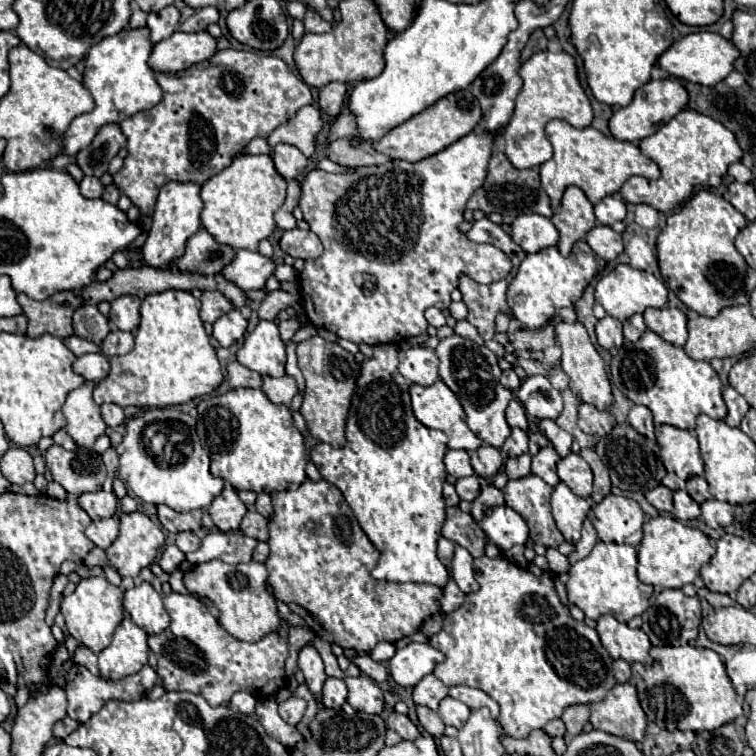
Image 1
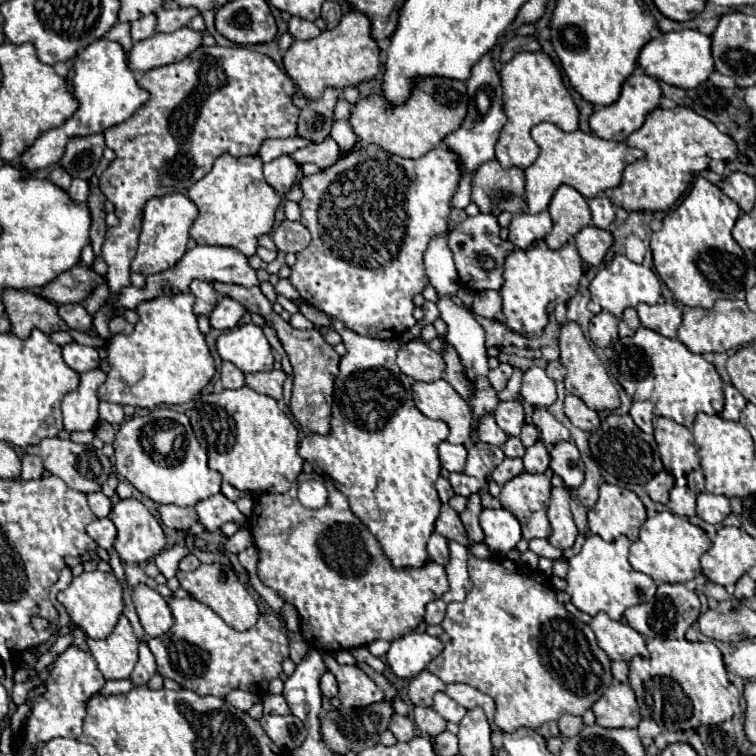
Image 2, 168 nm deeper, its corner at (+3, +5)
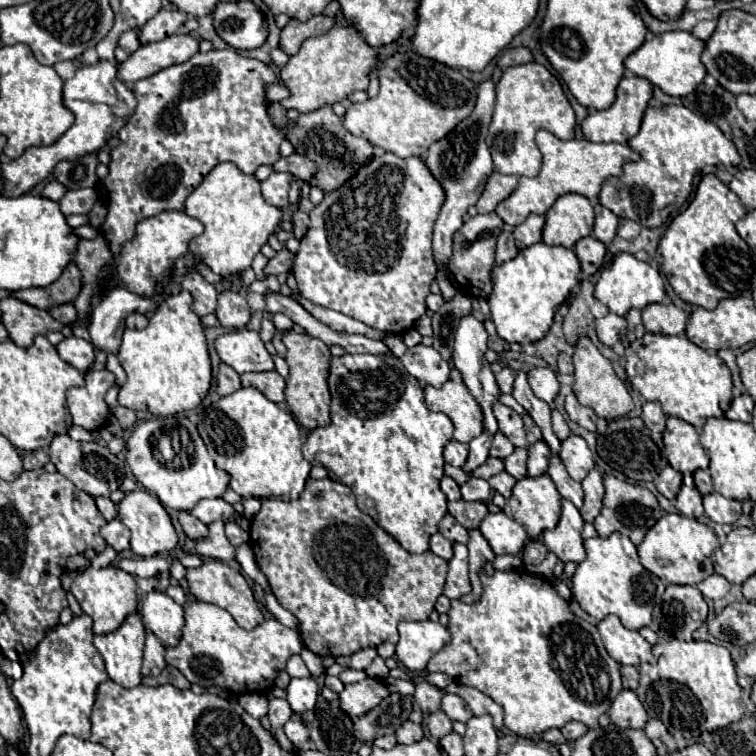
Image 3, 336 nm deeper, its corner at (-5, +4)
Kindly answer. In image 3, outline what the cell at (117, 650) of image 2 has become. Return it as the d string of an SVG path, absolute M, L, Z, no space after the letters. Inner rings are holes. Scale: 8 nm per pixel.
M130 613L124 623L106 635L94 635L92 643L104 659L110 679L126 689L142 681L142 651L144 651L144 625L138 613Z

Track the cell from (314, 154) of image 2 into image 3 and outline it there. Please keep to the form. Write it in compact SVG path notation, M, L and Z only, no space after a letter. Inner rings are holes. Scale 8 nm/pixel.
M292 153L290 157L282 157L280 161L276 161L276 163L272 165L272 169L274 169L274 171L288 171L288 173L292 173L296 179L306 181L308 177L314 175L316 165L314 165L308 157L298 155L298 153Z

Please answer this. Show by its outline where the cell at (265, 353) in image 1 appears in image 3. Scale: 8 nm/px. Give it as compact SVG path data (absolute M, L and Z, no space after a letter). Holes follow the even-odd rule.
M250 329L230 331L214 341L218 357L236 373L246 371L272 371L274 361L266 351L260 335Z

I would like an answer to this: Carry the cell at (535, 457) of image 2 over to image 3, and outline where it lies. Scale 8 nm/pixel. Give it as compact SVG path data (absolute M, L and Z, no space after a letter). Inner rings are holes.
M538 441L528 447L528 477L540 477L546 473L550 461L550 449L544 441Z

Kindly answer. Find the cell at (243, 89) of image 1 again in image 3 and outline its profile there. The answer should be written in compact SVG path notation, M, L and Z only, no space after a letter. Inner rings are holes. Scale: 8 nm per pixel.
M212 49L208 53L196 53L186 63L166 67L164 71L134 83L132 93L138 99L138 107L132 119L128 119L128 123L118 131L120 145L112 149L108 175L102 179L108 193L108 215L100 231L110 243L114 257L118 257L120 245L134 237L138 221L154 217L162 211L182 211L186 197L220 161L232 161L242 173L252 175L260 165L274 165L280 159L278 147L284 133L270 123L268 99L264 91L266 85L276 81L276 73L262 61L242 57L234 49Z

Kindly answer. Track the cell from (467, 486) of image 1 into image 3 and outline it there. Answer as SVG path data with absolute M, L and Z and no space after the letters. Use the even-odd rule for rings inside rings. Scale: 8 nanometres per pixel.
M472 475L460 489L462 489L462 497L466 501L488 501L492 495L492 487L488 485L488 481L472 477Z

